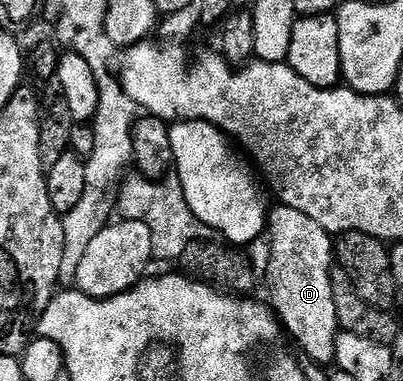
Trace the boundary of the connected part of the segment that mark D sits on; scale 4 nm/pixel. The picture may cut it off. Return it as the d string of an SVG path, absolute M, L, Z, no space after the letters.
M283 204L276 206L268 214L270 265L266 268L266 284L270 287L269 307L276 313L289 339L293 343L295 340L313 363L333 365L340 333L330 277L336 260L335 241L331 233L308 218L308 214Z

